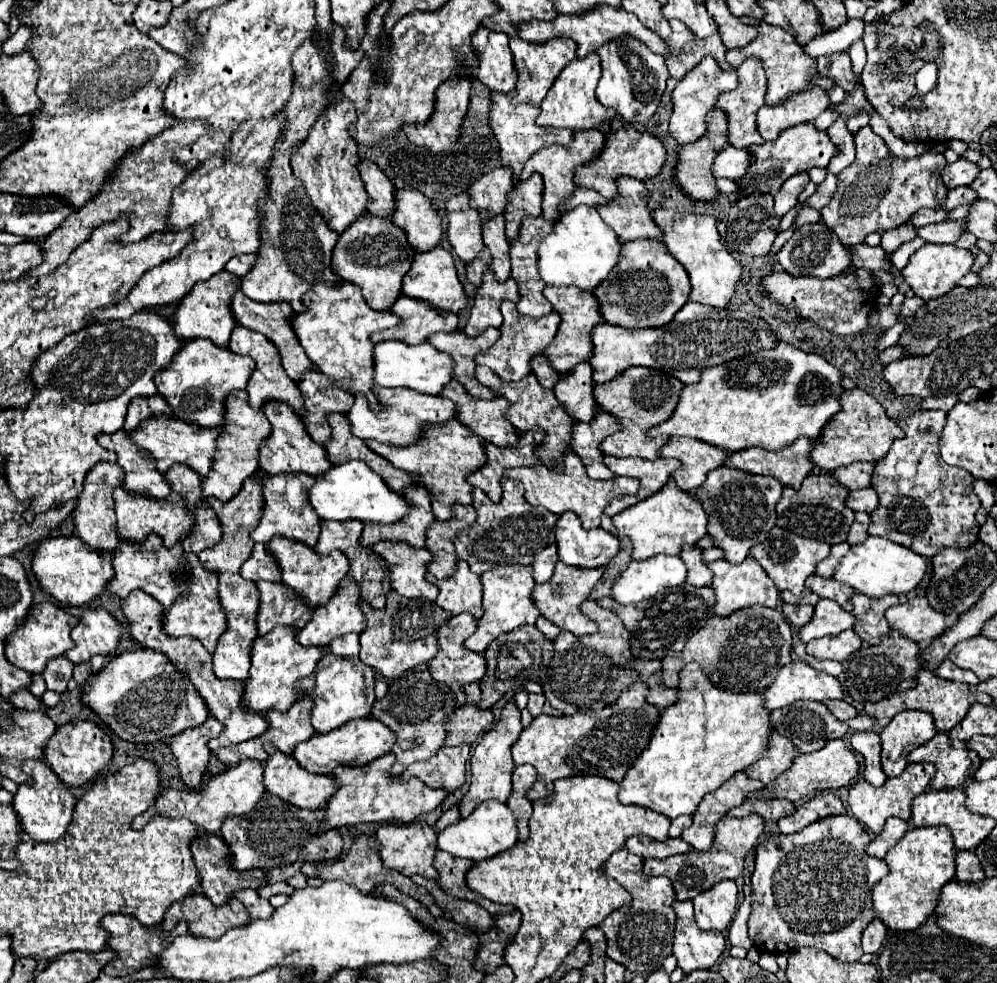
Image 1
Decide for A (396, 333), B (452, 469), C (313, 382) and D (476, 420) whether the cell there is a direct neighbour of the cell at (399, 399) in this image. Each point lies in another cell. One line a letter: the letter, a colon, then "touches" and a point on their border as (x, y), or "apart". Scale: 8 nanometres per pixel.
A: apart
B: touches (413, 440)
C: touches (351, 404)
D: touches (452, 404)

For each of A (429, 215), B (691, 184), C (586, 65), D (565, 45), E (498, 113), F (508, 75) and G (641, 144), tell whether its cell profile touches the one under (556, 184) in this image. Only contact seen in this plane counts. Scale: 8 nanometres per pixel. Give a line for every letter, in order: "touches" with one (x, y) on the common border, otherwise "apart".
A: apart
B: apart
C: touches (585, 129)
D: apart
E: touches (544, 147)
F: apart
G: touches (588, 161)

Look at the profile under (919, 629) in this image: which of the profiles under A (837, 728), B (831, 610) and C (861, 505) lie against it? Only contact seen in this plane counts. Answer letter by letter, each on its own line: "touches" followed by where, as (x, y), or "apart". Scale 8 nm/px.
A: apart
B: apart
C: apart

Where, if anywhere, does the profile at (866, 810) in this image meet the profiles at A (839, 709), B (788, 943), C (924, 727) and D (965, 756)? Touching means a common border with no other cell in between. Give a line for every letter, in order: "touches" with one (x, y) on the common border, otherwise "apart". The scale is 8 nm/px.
A: apart
B: touches (860, 821)
C: touches (900, 773)
D: touches (927, 762)

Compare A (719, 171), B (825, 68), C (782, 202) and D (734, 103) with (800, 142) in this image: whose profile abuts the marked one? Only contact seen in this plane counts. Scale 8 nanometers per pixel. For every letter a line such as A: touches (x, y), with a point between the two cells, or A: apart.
A: touches (747, 166)
B: apart
C: touches (788, 179)
D: touches (755, 144)

